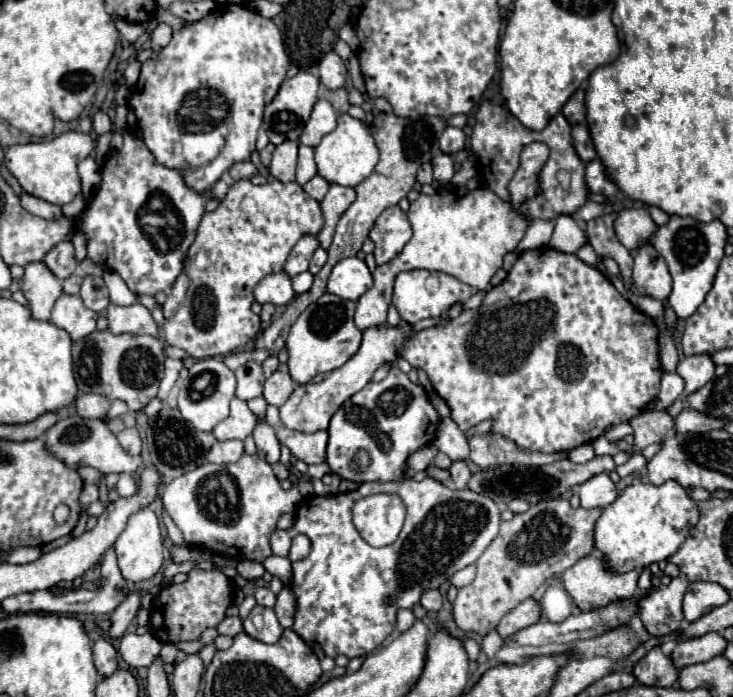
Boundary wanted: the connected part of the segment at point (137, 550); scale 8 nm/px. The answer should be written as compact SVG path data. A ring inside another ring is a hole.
M142 507L140 511L132 513L128 517L126 529L118 535L116 543L114 543L114 551L118 555L118 567L122 571L122 577L126 581L132 583L140 583L144 579L150 579L152 575L156 575L162 567L164 561L164 547L162 547L162 533L160 533L160 523L158 517L152 509Z

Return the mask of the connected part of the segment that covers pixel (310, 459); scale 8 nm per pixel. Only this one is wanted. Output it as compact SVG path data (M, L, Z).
M278 425L276 437L278 437L280 445L286 445L296 459L302 459L308 465L326 461L326 441L328 441L326 431L318 431L318 433L308 435L308 433L292 431L284 425Z

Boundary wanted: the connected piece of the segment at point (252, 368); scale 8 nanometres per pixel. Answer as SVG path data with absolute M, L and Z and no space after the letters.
M248 361L242 367L236 369L236 381L238 381L238 389L236 389L236 397L242 401L254 399L262 395L262 385L264 385L264 373L260 363L256 361Z

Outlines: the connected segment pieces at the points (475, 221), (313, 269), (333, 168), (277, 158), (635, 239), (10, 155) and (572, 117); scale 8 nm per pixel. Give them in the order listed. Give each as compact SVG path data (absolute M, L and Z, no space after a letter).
M478 187L474 191L458 189L448 191L446 195L420 193L420 197L410 203L406 215L414 235L404 245L398 257L394 257L386 265L376 267L372 289L368 289L356 305L354 321L360 331L386 323L388 299L392 297L394 279L402 271L442 271L464 283L470 283L470 286L480 291L488 291L492 275L502 267L502 257L510 251L516 251L520 239L524 237L524 231L528 229L526 215L512 209L508 201L502 201L488 187Z
M316 249L316 253L314 253L314 257L312 257L312 261L310 261L310 273L312 275L316 275L322 267L324 267L324 263L326 263L326 251L324 249Z
M346 115L338 117L338 127L328 133L318 147L314 147L314 159L316 159L316 167L318 167L318 175L326 177L326 181L334 183L334 185L342 185L342 187L356 187L360 181L364 181L376 167L378 163L378 149L374 145L374 139L368 131L368 127Z
M284 141L284 143L278 145L276 151L272 153L270 175L272 175L276 181L282 181L282 183L294 181L296 159L298 159L298 143L296 143L296 141Z
M622 209L616 217L614 229L620 243L628 251L636 251L654 237L654 229L658 229L658 225L652 221L648 209Z
M78 131L62 133L52 141L14 145L6 151L6 167L18 179L22 189L38 199L50 201L54 205L66 205L80 193L78 163L86 159L94 149L94 141Z
M578 89L562 107L562 115L570 125L578 125L586 121L586 105L584 105L584 89Z

